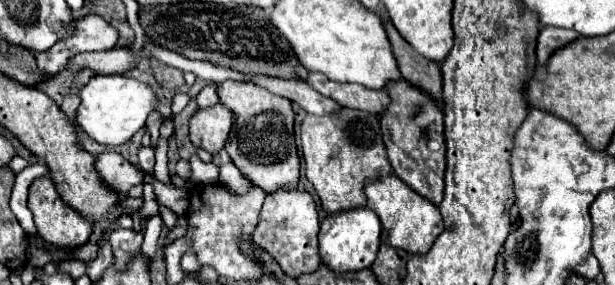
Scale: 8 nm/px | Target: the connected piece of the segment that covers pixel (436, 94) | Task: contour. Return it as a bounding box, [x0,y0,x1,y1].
[385,20,443,106]

